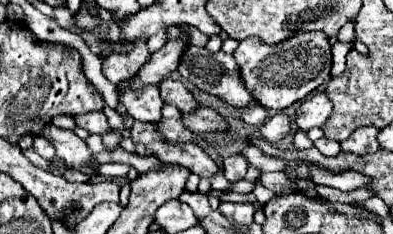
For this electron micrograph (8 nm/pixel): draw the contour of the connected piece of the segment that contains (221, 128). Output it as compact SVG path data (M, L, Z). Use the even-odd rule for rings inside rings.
M199 108L193 114L183 114L183 122L193 132L201 134L225 134L229 130L225 118L219 116L213 108Z

